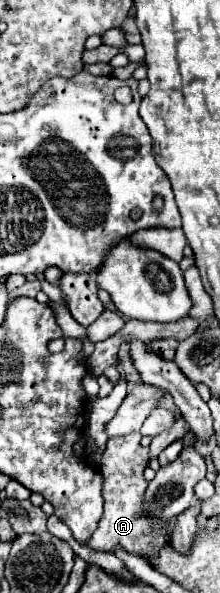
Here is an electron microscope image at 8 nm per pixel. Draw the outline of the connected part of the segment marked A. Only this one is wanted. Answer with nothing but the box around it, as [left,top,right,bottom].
[88,433,170,563]

